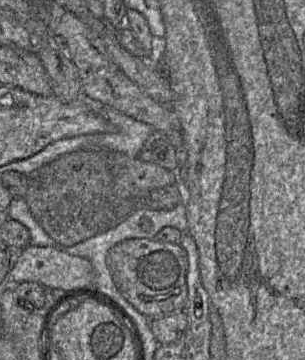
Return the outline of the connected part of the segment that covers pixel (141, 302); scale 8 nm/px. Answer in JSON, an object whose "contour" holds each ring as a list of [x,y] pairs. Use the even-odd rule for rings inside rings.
{"contour":[[[127,239],[108,251],[106,264],[121,295],[148,319],[184,311],[188,290],[188,255],[180,244]]]}

